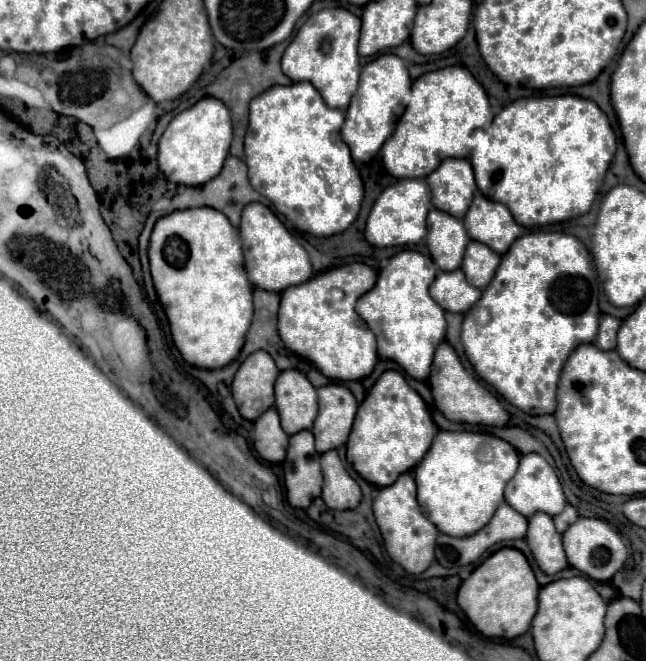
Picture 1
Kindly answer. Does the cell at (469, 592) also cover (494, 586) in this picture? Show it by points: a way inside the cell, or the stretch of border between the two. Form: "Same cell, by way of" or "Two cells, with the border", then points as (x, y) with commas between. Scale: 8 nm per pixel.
Same cell, by way of (472, 596)

